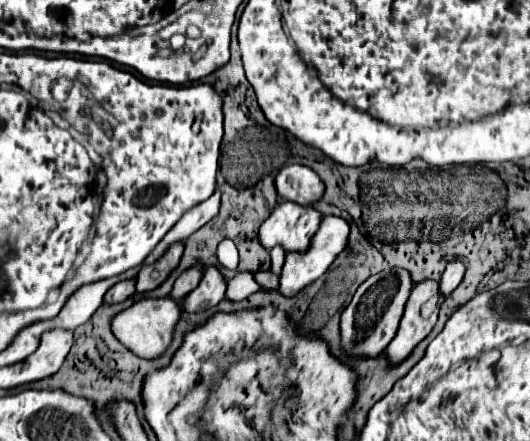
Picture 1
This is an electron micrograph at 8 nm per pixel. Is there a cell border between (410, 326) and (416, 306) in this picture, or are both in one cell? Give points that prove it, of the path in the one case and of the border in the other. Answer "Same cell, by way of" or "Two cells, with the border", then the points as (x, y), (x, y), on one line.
Same cell, by way of (406, 326)

